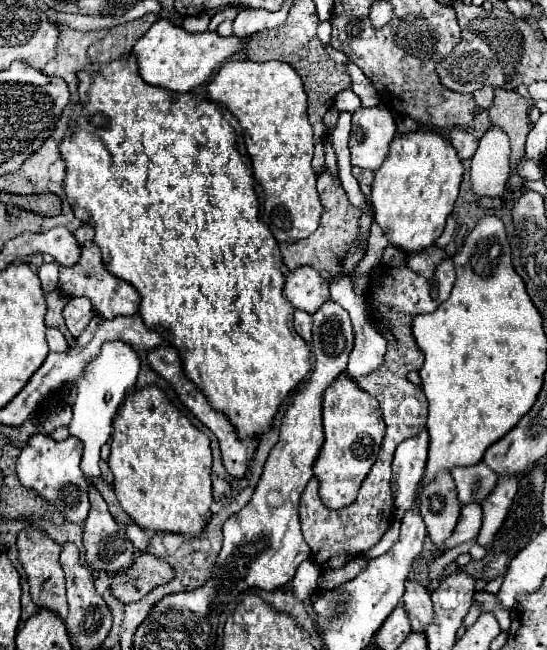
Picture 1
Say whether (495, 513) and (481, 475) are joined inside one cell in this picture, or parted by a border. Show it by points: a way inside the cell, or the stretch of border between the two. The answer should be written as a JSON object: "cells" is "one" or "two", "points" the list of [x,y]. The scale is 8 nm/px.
{"cells":"two","points":[[481,505],[488,499],[488,496],[491,493],[493,493],[494,488],[498,483],[499,476]]}

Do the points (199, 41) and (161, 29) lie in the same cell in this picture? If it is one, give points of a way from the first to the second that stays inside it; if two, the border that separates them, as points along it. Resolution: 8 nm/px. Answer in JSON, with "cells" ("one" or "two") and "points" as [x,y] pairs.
{"cells":"one","points":[[181,34]]}

